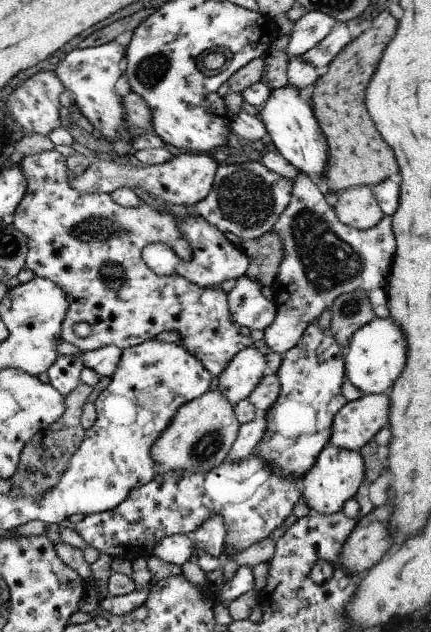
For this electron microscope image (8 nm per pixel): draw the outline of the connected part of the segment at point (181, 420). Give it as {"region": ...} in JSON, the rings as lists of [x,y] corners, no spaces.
{"region":[[[210,390],[178,408],[168,428],[150,448],[150,456],[158,469],[156,474],[176,470],[198,473],[201,477],[206,476],[212,468],[218,468],[228,457],[241,425],[236,420],[234,408],[220,390]]]}

